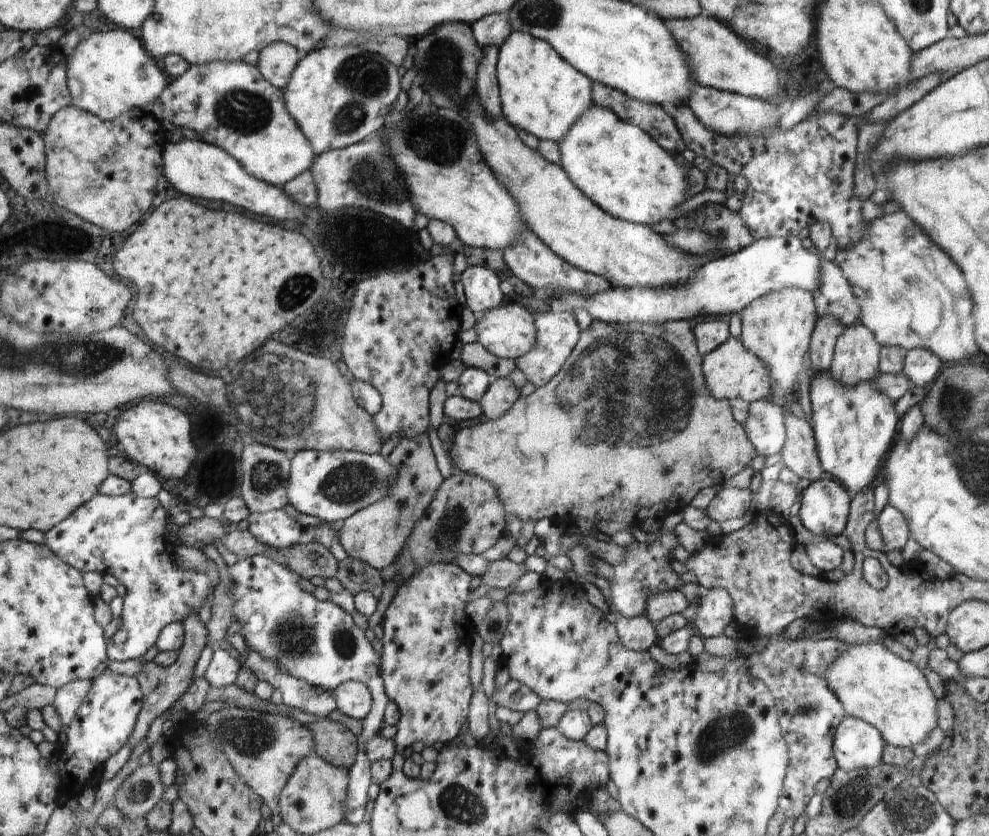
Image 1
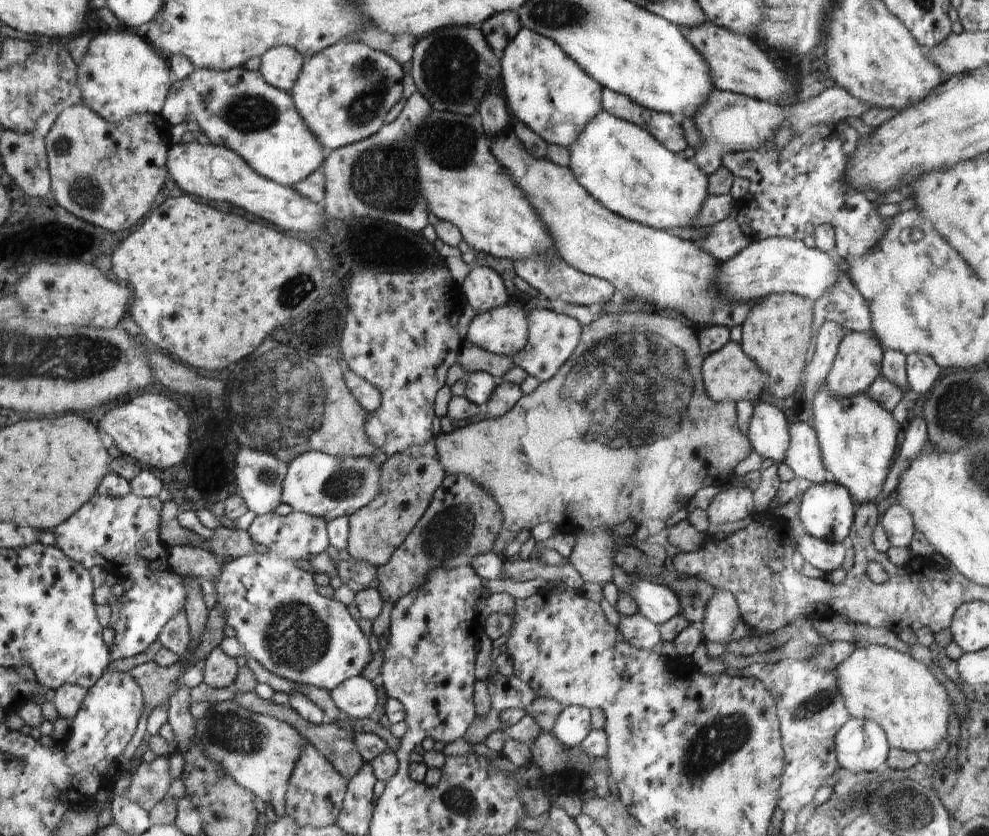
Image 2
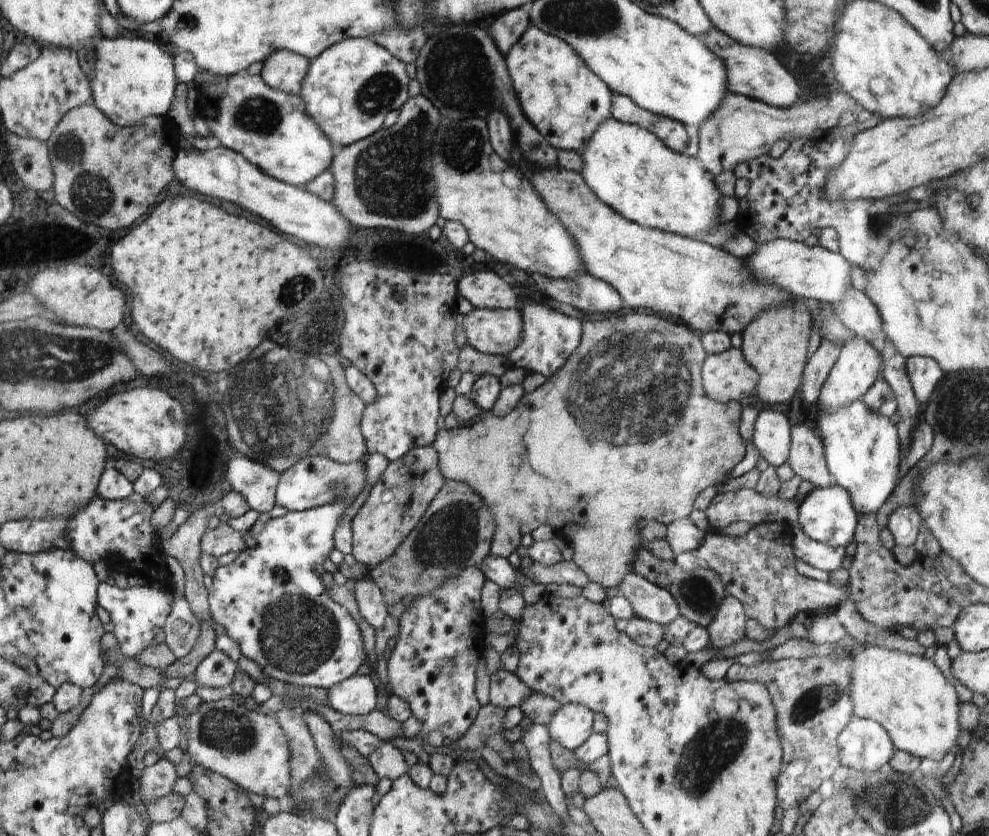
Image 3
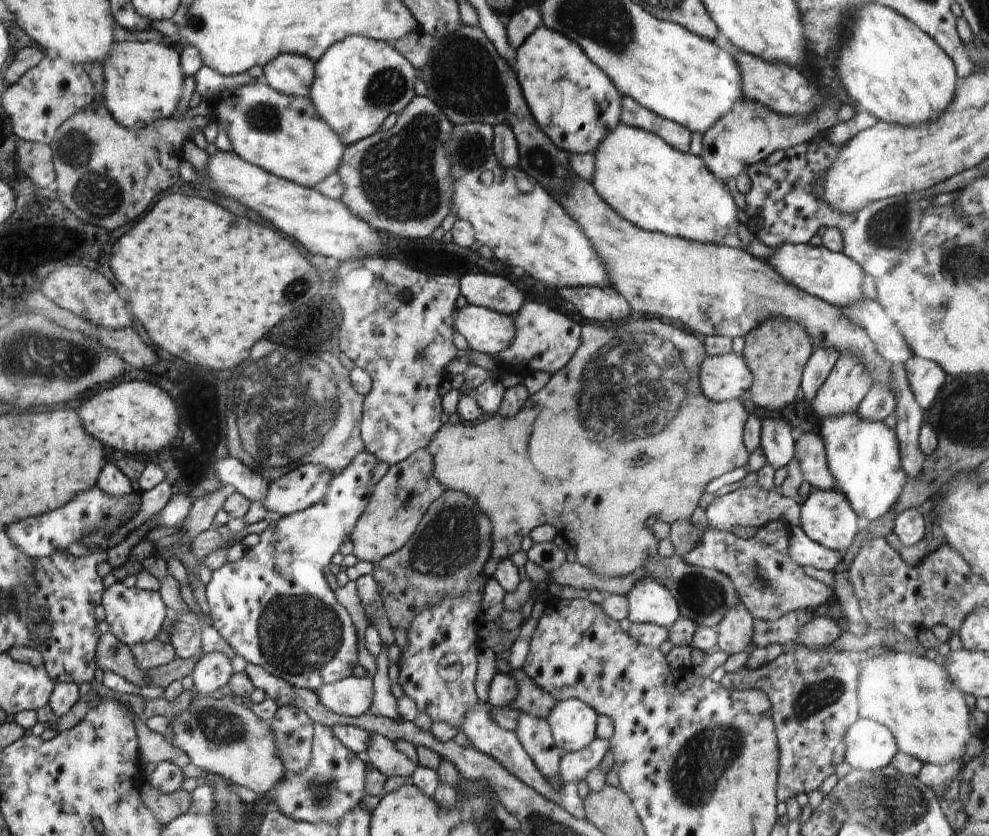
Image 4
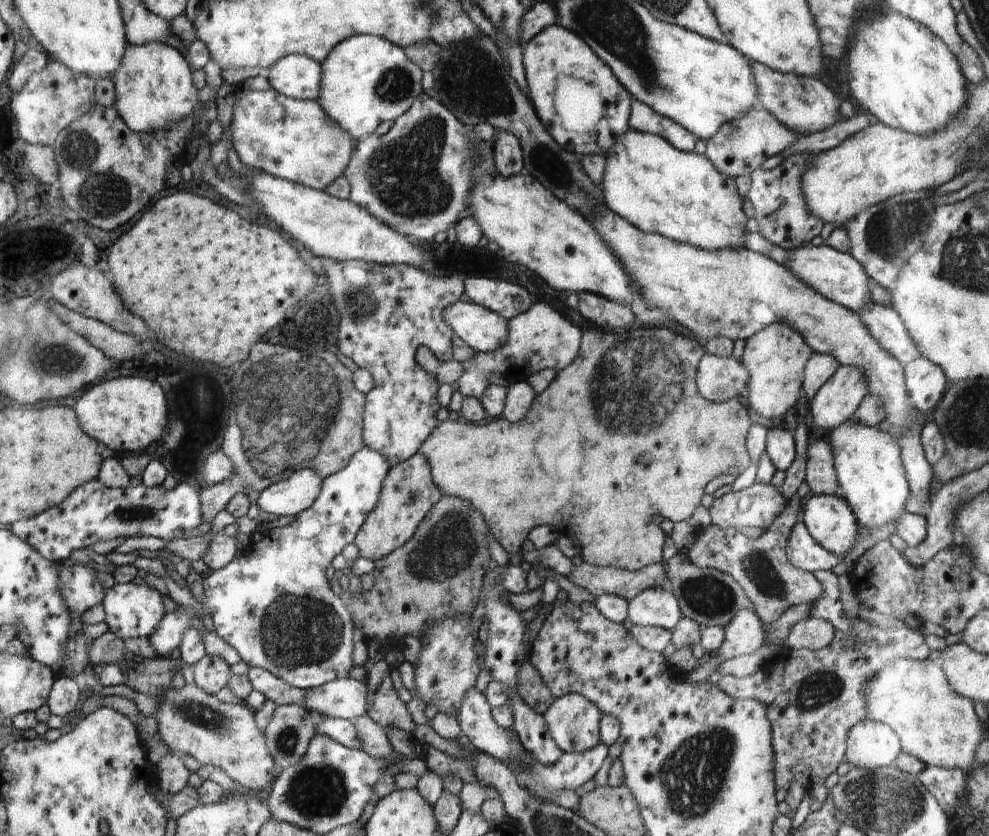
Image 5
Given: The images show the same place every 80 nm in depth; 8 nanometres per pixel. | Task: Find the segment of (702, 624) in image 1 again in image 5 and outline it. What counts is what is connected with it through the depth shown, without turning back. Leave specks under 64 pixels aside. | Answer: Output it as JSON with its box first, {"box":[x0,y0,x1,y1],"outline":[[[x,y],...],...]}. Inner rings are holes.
{"box":[717,610,764,659],"outline":[[[739,610],[724,626],[725,637],[717,655],[728,659],[756,652],[764,645],[763,625],[754,611]]]}

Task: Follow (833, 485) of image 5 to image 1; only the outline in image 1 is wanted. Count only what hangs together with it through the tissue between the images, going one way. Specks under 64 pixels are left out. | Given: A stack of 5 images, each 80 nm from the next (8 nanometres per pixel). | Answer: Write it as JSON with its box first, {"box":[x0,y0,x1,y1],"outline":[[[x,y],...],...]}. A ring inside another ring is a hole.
{"box":[780,413,822,482],"outline":[[[784,413],[785,422],[785,443],[780,450],[781,465],[788,467],[796,476],[814,482],[822,478],[822,467],[817,451],[816,439],[811,425],[805,420],[796,417],[793,413]]]}

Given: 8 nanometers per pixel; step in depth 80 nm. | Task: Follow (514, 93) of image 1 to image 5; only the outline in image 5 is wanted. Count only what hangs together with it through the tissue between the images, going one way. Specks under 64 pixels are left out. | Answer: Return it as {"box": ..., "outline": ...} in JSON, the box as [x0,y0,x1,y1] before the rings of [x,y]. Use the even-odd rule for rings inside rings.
{"box":[522,24,632,157],"outline":[[[554,24],[534,35],[534,38],[523,46],[522,64],[529,88],[527,96],[533,109],[537,111],[537,117],[556,142],[567,151],[582,157],[589,154],[604,155],[613,147],[616,137],[620,137],[618,135],[626,134],[630,130],[632,95],[622,86],[612,68],[584,39],[571,30]]]}

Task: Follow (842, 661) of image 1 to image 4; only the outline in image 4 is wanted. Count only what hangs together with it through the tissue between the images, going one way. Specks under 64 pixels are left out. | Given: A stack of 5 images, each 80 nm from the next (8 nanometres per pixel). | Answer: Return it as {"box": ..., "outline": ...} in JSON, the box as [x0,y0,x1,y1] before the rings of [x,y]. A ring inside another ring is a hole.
{"box":[858,652,972,766],"outline":[[[895,652],[869,659],[862,666],[858,678],[858,703],[859,717],[874,720],[890,728],[902,753],[920,760],[923,764],[946,766],[952,760],[957,760],[960,764],[965,762],[966,748],[972,737],[969,729],[970,708],[966,704],[965,695],[950,682],[944,667],[925,655]]]}

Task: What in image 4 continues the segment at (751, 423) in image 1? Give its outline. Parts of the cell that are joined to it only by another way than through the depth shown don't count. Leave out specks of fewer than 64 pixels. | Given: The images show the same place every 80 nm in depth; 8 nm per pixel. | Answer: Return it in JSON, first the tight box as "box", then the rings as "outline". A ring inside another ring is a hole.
{"box":[760,418,796,470],"outline":[[[766,418],[761,422],[760,448],[768,460],[767,464],[775,470],[786,468],[796,456],[796,444],[791,425],[780,418]]]}

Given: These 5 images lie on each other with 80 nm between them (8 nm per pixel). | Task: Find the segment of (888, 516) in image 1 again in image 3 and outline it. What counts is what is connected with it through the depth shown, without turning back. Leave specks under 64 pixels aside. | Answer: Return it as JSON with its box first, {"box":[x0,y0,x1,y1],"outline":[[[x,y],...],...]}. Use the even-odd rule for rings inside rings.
{"box":[887,506,921,546],"outline":[[[899,506],[889,514],[887,528],[892,533],[895,544],[910,546],[916,542],[920,524],[921,518],[916,507]]]}

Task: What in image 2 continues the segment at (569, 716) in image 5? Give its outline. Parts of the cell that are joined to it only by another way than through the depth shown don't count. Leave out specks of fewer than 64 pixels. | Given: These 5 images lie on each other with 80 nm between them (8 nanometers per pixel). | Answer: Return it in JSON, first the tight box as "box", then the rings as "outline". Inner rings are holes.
{"box":[551,705,592,746],"outline":[[[568,705],[558,715],[551,733],[566,746],[580,745],[592,729],[592,710],[583,706]]]}

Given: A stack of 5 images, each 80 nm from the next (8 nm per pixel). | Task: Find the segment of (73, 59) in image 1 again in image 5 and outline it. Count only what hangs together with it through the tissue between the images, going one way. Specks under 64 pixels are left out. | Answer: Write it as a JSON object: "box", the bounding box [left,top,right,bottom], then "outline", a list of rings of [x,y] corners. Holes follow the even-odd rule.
{"box":[113,41,204,133],"outline":[[[160,41],[144,45],[128,42],[124,62],[113,74],[115,100],[113,107],[119,112],[130,132],[152,133],[158,127],[166,127],[189,120],[196,113],[203,113],[204,103],[199,102],[198,89],[192,85],[192,68],[181,50]]]}

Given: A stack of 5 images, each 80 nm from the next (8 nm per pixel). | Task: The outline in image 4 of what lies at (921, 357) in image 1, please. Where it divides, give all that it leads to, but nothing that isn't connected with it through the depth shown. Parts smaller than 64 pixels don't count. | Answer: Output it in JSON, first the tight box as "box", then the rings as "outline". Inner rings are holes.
{"box":[904,357,947,412],"outline":[[[912,357],[904,365],[906,378],[920,409],[928,412],[935,404],[947,375],[936,362]]]}

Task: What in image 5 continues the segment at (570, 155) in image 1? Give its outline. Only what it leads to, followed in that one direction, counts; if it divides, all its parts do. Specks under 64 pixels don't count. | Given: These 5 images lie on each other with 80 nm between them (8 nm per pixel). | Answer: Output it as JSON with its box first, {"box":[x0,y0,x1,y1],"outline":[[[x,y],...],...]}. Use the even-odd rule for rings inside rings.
{"box":[601,128,746,251],"outline":[[[630,128],[626,134],[618,136],[620,137],[616,137],[613,147],[604,154],[601,190],[604,192],[606,207],[641,231],[661,234],[674,242],[691,244],[709,251],[745,246],[746,216],[740,210],[740,196],[734,184],[734,177],[723,175],[705,154],[678,150],[661,135]]]}

